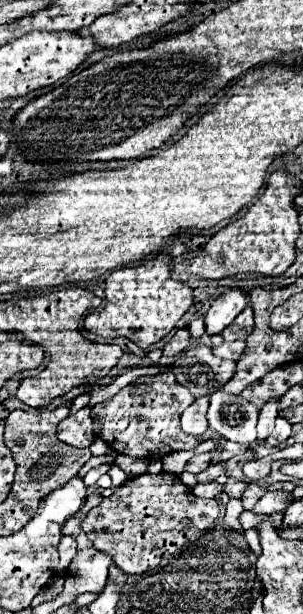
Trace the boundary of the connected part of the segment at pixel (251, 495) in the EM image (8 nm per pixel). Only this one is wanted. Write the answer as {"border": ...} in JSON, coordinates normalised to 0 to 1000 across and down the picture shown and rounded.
{"border":[[[832,785],[832,788],[825,788],[825,792],[818,792],[818,795],[812,795],[799,805],[795,814],[805,831],[832,832],[832,824],[838,824],[845,818],[858,814],[858,808],[865,808],[871,801],[908,796],[914,796],[914,790],[901,793],[878,792],[878,795],[865,795],[865,792],[851,792],[851,788],[838,788],[838,785]]]}

